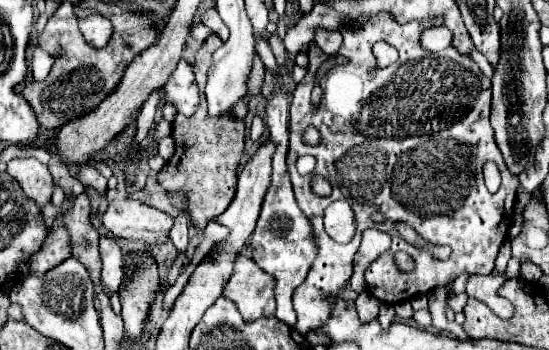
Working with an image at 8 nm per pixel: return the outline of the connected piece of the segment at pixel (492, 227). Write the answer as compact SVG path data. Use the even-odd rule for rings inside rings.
M375 16L373 20L365 20L361 24L359 30L353 28L345 28L343 32L343 46L341 46L341 54L347 56L349 64L347 66L339 66L335 70L345 72L347 76L347 96L345 96L345 104L347 106L337 106L331 108L327 106L325 98L321 100L319 106L311 104L311 88L315 84L315 72L317 68L329 58L327 54L321 52L319 46L313 46L309 50L309 72L307 76L297 84L293 98L291 98L291 120L289 120L289 152L287 152L287 170L293 182L293 190L295 190L295 198L297 204L301 208L301 212L311 220L313 224L313 232L315 232L315 240L317 240L317 258L315 264L321 264L319 270L309 270L307 280L303 282L303 286L299 286L293 294L293 306L297 312L297 324L295 330L305 334L313 328L319 328L327 318L329 318L329 296L335 296L349 280L351 276L351 262L355 252L359 250L361 244L361 234L367 228L377 228L381 232L387 232L393 240L391 250L383 252L383 258L377 258L372 262L365 271L365 280L367 283L367 291L375 296L377 300L385 302L385 304L397 304L397 302L405 302L411 300L419 294L429 294L433 288L445 286L449 280L457 278L461 272L469 272L469 274L491 274L493 266L495 266L495 258L499 252L501 242L505 240L505 232L511 224L513 218L513 204L515 204L515 196L517 196L517 184L519 180L507 170L503 156L499 152L499 146L495 142L495 132L491 128L489 122L489 114L491 114L491 82L483 76L483 72L479 70L479 66L467 58L461 56L459 52L453 52L453 46L449 46L443 52L425 52L419 46L419 36L421 36L421 24L413 22L413 24L397 24L393 20L393 16ZM385 40L387 44L399 48L399 60L387 68L379 68L375 76L369 74L369 68L377 66L377 58L373 54L373 44ZM309 126L315 126L321 134L321 142L315 146L309 146L303 142L303 134ZM303 154L311 154L317 160L317 166L311 174L301 176L295 168L295 162L299 156ZM493 160L503 176L501 182L501 190L497 194L489 194L487 188L483 186L483 164ZM313 176L323 176L331 182L333 186L333 194L327 198L319 198L317 194L313 194L311 190L311 178ZM333 200L345 200L351 204L353 212L355 212L355 222L357 222L357 230L351 242L347 244L339 244L335 240L331 240L325 230L323 230L323 212L325 208L333 202ZM373 214L385 214L385 222L373 222L371 216ZM403 220L407 224L411 224L421 238L425 238L431 244L439 244L439 246L449 246L451 248L451 256L445 262L433 260L433 256L427 250L415 248L411 244L407 244L395 230L393 222ZM405 250L417 264L413 268L413 272L409 274L401 274L393 262L393 254Z

